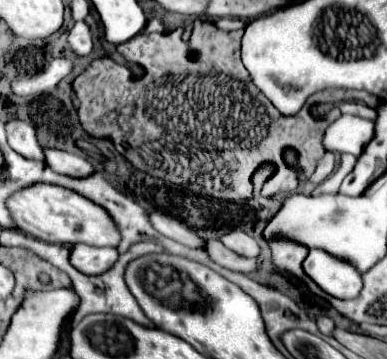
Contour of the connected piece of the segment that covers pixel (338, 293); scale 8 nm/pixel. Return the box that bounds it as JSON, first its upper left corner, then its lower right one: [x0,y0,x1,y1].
[303,250,363,300]

